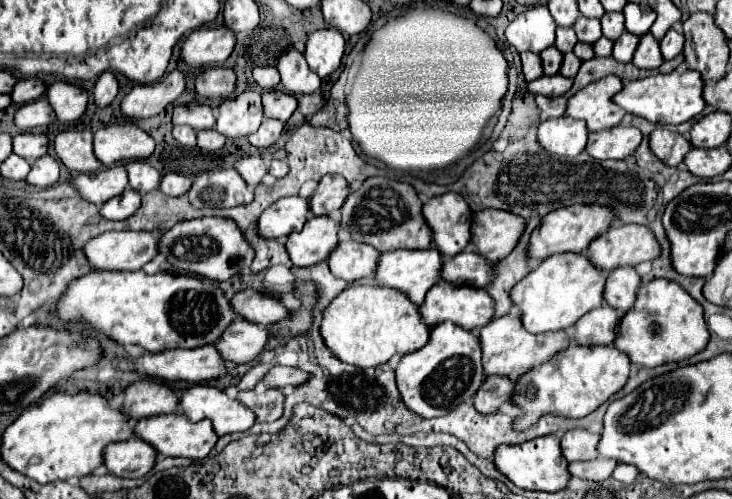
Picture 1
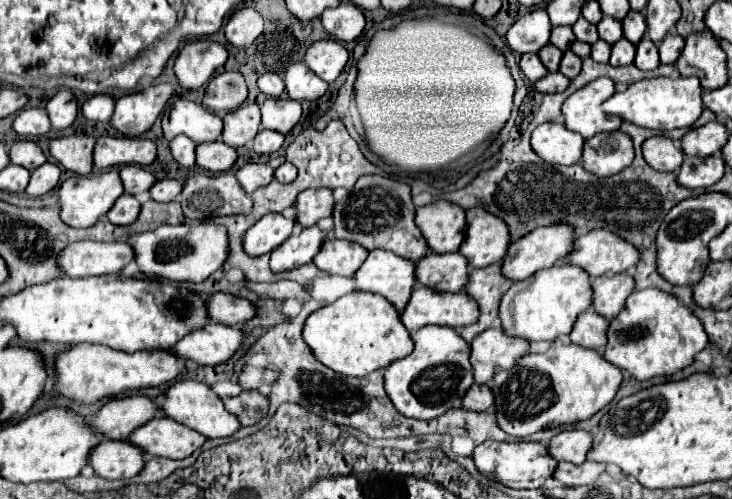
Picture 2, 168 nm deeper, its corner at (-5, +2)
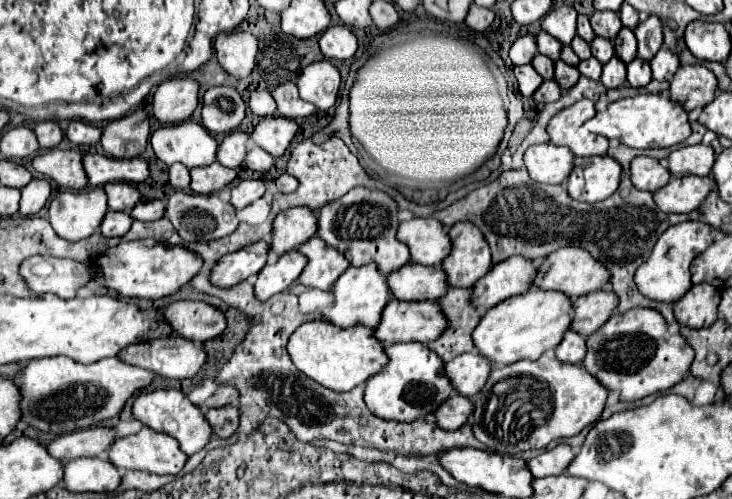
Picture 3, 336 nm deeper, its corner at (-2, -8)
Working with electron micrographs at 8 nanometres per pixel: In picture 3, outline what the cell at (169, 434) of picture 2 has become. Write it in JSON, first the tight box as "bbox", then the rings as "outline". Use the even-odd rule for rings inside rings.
{"bbox":[109,428,187,474],"outline":[[[143,428],[139,434],[117,438],[109,448],[109,460],[119,470],[143,470],[153,474],[179,474],[187,462],[177,440]]]}

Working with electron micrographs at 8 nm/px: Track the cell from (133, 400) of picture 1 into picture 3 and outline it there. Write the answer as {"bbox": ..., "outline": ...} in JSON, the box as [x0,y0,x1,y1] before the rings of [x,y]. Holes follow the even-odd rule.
{"bbox":[47,426,117,462],"outline":[[[91,426],[85,430],[77,430],[71,434],[63,434],[59,438],[55,438],[47,450],[69,462],[73,458],[79,456],[105,456],[109,450],[109,444],[117,438],[117,430],[115,428],[107,428],[107,426]]]}

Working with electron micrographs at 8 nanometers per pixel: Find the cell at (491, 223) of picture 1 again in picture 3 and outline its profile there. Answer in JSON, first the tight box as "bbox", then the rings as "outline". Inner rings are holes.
{"bbox":[441,222,493,288],"outline":[[[457,222],[449,230],[449,236],[453,250],[441,266],[451,286],[469,288],[477,280],[481,280],[481,276],[485,276],[485,272],[489,272],[489,268],[493,266],[489,244],[485,244],[481,230],[469,222]]]}

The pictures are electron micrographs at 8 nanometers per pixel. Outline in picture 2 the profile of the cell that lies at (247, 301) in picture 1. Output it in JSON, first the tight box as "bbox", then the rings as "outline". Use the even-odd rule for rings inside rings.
{"bbox":[206,292,256,326],"outline":[[[224,292],[212,294],[208,298],[206,308],[208,308],[208,320],[226,326],[240,326],[248,318],[252,318],[252,314],[256,314],[256,308],[248,300]]]}

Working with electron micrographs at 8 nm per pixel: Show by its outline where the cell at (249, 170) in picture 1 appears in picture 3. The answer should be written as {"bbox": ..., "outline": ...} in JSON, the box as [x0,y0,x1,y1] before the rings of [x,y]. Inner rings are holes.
{"bbox":[231,178,265,210],"outline":[[[251,178],[251,180],[241,180],[233,190],[231,190],[231,204],[241,210],[261,198],[265,194],[265,182],[261,178]]]}

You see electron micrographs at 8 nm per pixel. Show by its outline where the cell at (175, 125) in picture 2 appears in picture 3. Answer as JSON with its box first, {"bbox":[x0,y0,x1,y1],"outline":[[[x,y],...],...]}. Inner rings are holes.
{"bbox":[151,120,217,168],"outline":[[[193,120],[157,128],[151,136],[151,146],[155,156],[167,166],[183,162],[187,168],[215,162],[217,152],[217,140],[199,122]]]}

